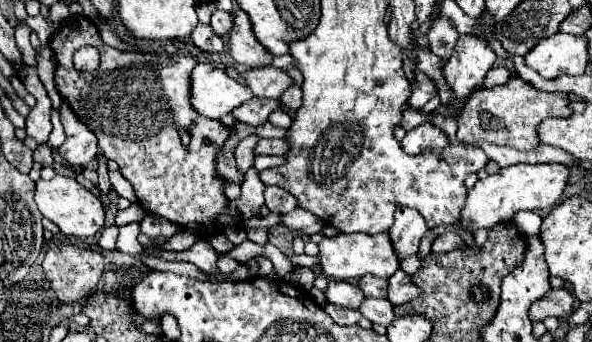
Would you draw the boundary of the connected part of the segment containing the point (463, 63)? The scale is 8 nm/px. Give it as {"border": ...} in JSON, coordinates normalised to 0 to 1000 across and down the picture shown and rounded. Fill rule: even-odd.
{"border":[[[780,102],[767,137],[764,167],[753,178],[747,202],[750,231],[764,266],[764,284],[753,301],[753,313],[774,319],[777,330],[794,272],[814,249],[834,178],[838,178],[834,149],[828,149],[828,137],[814,126],[814,114],[801,114],[801,102],[787,114]]]}

